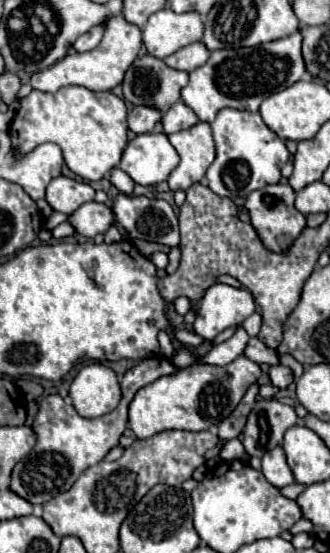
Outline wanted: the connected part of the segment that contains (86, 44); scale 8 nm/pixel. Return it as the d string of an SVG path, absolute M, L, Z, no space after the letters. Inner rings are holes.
M101 24L101 26L93 26L93 30L81 34L81 36L75 40L75 44L73 44L75 50L77 50L77 52L93 50L93 48L101 42L101 38L103 38L103 30L105 30L105 24Z

